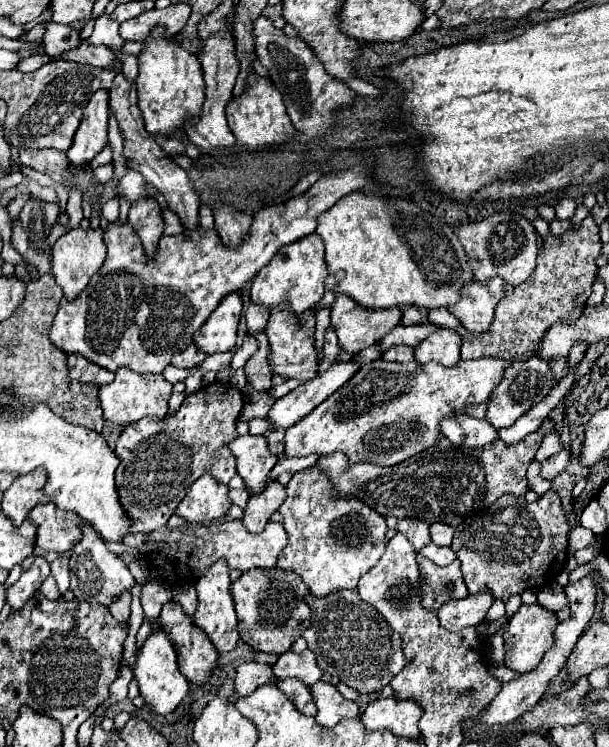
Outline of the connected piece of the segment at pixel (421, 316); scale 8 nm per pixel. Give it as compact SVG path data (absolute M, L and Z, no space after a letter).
M405 308L402 313L401 324L403 326L413 326L413 324L427 322L427 312L419 312L419 308Z

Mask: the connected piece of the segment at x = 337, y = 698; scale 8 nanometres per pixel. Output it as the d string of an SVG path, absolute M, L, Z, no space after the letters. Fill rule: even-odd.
M317 682L311 686L311 694L313 694L313 702L317 706L317 724L321 726L335 726L339 720L343 718L351 718L351 716L359 716L359 708L355 702L345 700L341 696L341 692L327 682Z

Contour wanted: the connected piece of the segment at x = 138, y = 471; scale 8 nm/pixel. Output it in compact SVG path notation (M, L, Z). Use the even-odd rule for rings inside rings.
M213 382L197 390L195 394L189 394L177 412L167 412L163 420L155 422L151 418L143 418L139 422L133 422L123 428L115 454L121 458L121 464L117 468L117 488L119 498L123 500L123 508L127 508L129 516L135 520L133 532L153 532L157 528L163 528L171 514L175 512L177 504L185 498L191 484L203 476L211 474L219 484L229 484L229 480L235 476L235 456L229 450L229 442L237 436L237 418L243 410L243 394L229 382Z

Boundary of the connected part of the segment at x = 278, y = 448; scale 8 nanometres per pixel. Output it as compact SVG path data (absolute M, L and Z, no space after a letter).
M269 430L265 432L265 438L269 442L269 450L273 454L283 454L283 430Z

